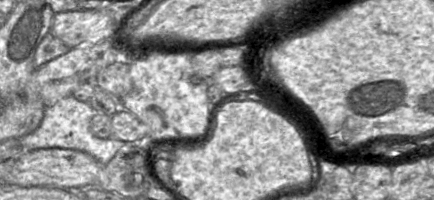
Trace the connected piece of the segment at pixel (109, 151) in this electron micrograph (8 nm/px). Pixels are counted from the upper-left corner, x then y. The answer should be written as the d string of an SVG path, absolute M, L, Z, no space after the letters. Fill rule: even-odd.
M73 95L66 96L53 106L45 108L39 127L19 138L18 150L24 153L43 148L80 150L92 155L100 164L106 165L126 142L115 138L104 139L95 136L90 129L90 123L96 113L97 111L89 102L79 101Z

